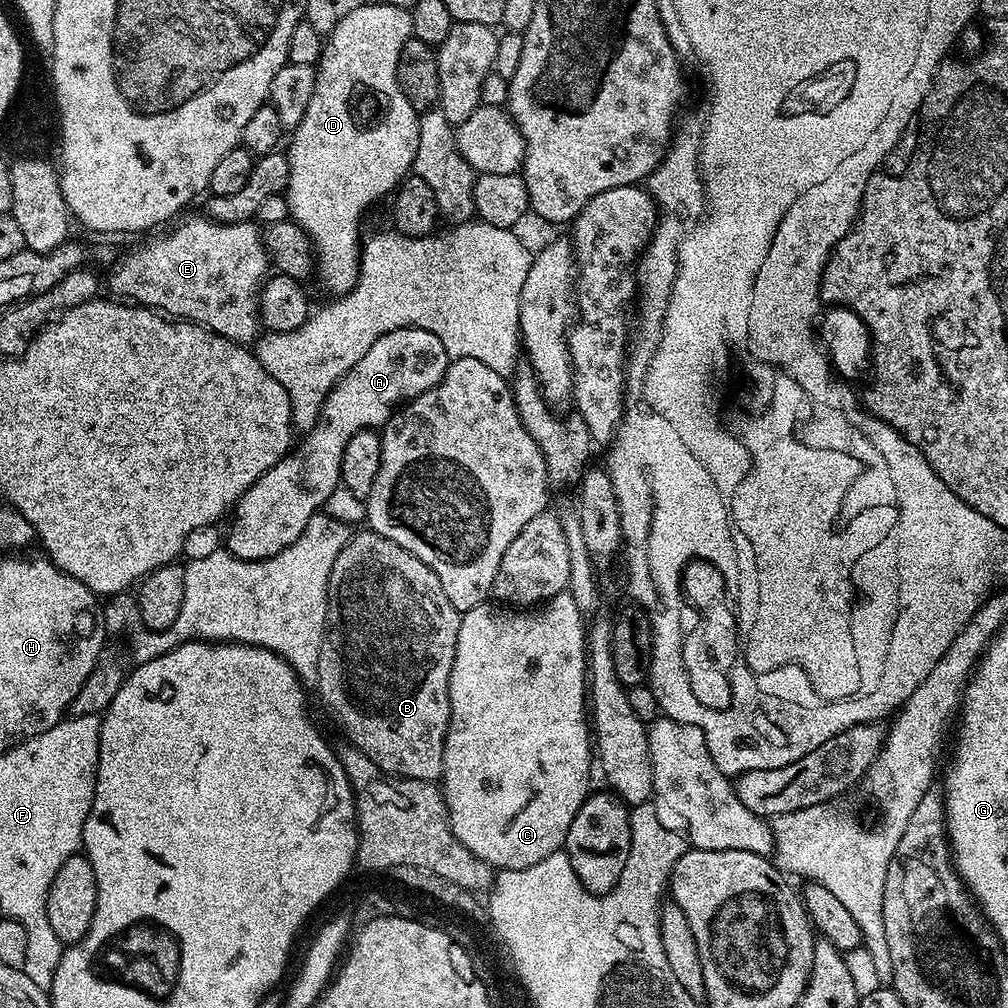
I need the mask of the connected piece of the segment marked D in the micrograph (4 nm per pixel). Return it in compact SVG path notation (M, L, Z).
M390 2L384 4L360 4L357 8L345 11L341 15L340 21L334 26L334 30L329 32L325 41L324 49L318 61L318 71L316 74L316 85L314 92L310 94L310 102L306 106L306 112L302 122L298 122L296 128L291 129L290 139L286 144L286 155L288 157L288 196L287 215L295 224L308 235L312 241L314 249L314 276L320 279L320 284L326 291L332 292L333 297L343 296L349 292L356 284L356 279L360 273L360 249L362 247L362 235L360 236L360 215L375 202L379 196L395 193L399 188L401 180L405 179L412 172L414 154L418 150L418 130L420 129L420 117L410 106L406 94L398 86L396 77L396 67L398 66L398 54L402 54L402 46L406 46L408 40L413 39L412 35L412 13L408 8L394 6Z

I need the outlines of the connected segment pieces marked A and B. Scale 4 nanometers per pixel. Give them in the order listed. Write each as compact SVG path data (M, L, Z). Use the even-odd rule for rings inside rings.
M399 328L390 330L390 334L382 334L366 354L335 384L330 394L320 407L320 416L315 424L299 437L298 443L289 451L288 455L281 458L274 467L266 470L254 486L247 488L240 495L240 499L234 505L231 513L232 525L228 528L228 538L225 547L232 555L244 561L258 561L273 557L281 553L286 546L290 546L306 530L310 518L315 512L321 511L327 505L330 494L334 494L336 488L341 487L340 467L342 466L342 454L346 454L346 442L354 438L362 430L383 429L392 413L397 411L408 401L426 394L446 374L450 358L446 354L446 346L442 346L436 335L430 334L430 330L421 328Z
M360 530L357 534L349 535L346 546L342 546L342 554L338 554L338 558L334 558L334 570L330 570L330 582L328 583L328 623L324 629L324 641L322 642L322 650L318 658L318 678L314 685L315 691L320 691L320 700L328 707L330 715L336 719L336 724L342 731L348 735L347 743L351 747L357 748L362 754L369 756L374 762L374 766L378 766L392 778L403 778L405 780L427 780L436 782L443 777L444 774L444 739L448 733L448 723L450 722L450 674L454 666L454 654L458 646L458 630L460 629L461 613L450 602L450 598L446 598L446 590L442 590L442 582L438 582L438 574L434 574L434 570L430 570L430 566L426 566L426 562L422 562L418 558L414 558L414 554L410 554L406 550L402 550L402 546L398 546L394 542L390 542L390 538L386 538L382 534L371 530Z

